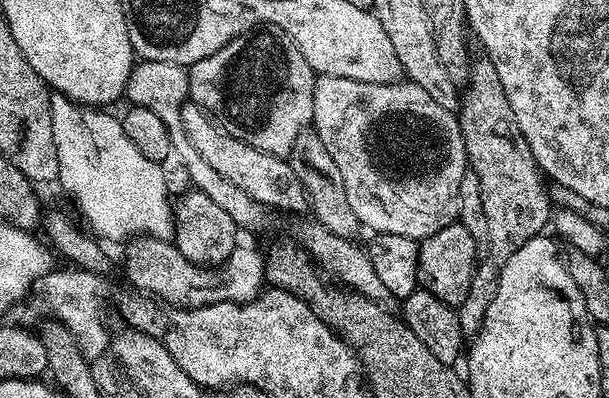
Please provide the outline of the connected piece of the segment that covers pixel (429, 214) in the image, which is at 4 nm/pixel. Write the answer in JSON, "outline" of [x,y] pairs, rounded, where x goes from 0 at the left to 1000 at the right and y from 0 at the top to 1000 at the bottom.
{"outline":[[[522,188],[516,201],[516,307],[512,319],[521,329],[525,354],[532,354],[532,374],[539,374],[545,405],[552,405],[552,425],[558,425],[558,455],[565,455],[565,485],[571,485],[571,515],[578,515],[578,535],[585,535],[588,558],[596,573],[609,570],[609,583],[614,585],[657,585],[657,595],[677,595],[691,606],[752,550],[755,445],[762,445],[762,435],[768,427],[752,291],[747,281],[729,274],[729,264],[709,254],[709,244],[703,244],[703,234],[696,234],[696,224],[690,224],[690,214],[672,204],[606,209],[571,193]]]}

